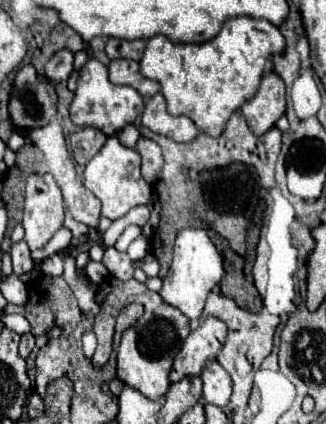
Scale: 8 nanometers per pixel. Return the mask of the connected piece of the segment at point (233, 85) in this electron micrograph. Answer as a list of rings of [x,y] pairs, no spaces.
[[[237,16],[229,18],[209,42],[175,44],[161,34],[149,38],[139,66],[145,78],[161,84],[169,114],[189,116],[201,132],[221,136],[229,116],[257,92],[267,58],[283,48],[285,38],[269,20]]]

